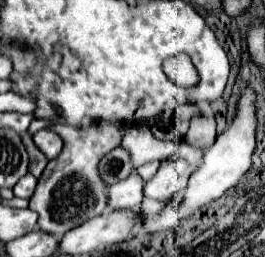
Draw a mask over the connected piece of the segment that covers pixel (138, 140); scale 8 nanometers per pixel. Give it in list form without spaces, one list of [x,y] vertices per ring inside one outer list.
[[[135,124],[121,142],[129,150],[133,170],[151,160],[169,160],[177,154],[177,144],[171,140],[157,140],[145,124]]]

